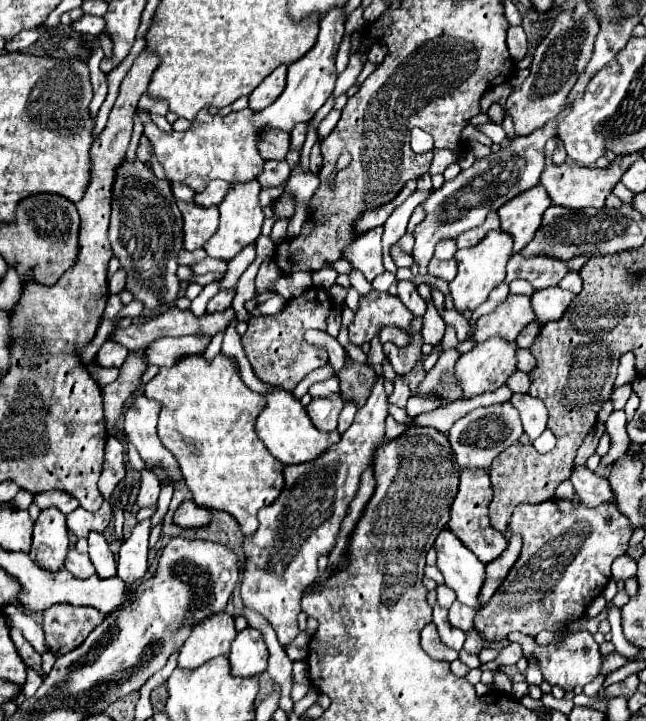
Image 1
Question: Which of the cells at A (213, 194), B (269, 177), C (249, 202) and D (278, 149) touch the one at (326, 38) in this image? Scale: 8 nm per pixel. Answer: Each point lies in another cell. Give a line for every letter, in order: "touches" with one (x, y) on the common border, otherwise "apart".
A: touches (214, 180)
B: touches (263, 170)
C: touches (245, 182)
D: touches (261, 141)

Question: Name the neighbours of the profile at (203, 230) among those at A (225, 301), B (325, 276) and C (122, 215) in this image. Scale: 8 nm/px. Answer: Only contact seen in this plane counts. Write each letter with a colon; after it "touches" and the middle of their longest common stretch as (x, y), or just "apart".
A: apart
B: apart
C: touches (182, 221)

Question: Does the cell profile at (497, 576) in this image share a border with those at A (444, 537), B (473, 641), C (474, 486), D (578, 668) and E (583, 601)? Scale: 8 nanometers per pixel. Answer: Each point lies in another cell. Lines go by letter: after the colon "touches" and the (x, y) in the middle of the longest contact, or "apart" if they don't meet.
A: touches (480, 586)
B: apart
C: touches (501, 553)
D: apart
E: touches (510, 568)

